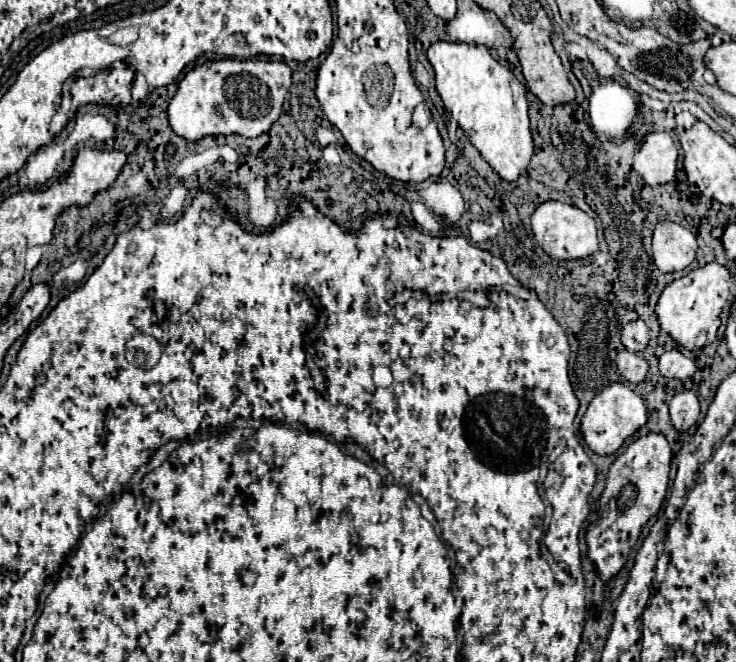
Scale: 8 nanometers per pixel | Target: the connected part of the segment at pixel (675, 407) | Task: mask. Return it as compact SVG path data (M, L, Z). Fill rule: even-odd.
M683 391L669 403L671 423L677 431L687 431L699 419L699 399L693 391Z

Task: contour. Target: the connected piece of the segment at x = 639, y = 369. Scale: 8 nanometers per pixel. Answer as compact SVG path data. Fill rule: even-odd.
M627 349L617 355L615 363L617 363L619 375L621 375L625 381L633 383L633 385L635 385L635 383L641 383L641 381L645 379L647 371L649 371L649 363L647 363L643 357L639 357L637 353L631 353L631 351L627 351Z

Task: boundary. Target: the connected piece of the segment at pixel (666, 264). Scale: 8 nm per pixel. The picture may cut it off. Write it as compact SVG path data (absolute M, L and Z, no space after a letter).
M661 221L655 227L651 257L659 271L663 273L683 271L695 261L695 253L697 241L687 227L671 221Z

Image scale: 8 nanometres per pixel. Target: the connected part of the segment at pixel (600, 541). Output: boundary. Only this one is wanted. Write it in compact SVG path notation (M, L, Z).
M649 433L633 441L609 467L605 489L599 499L599 519L585 535L587 557L595 563L597 575L603 581L609 581L623 569L631 547L641 535L641 527L661 509L669 485L669 463L671 449L667 439L659 433Z

